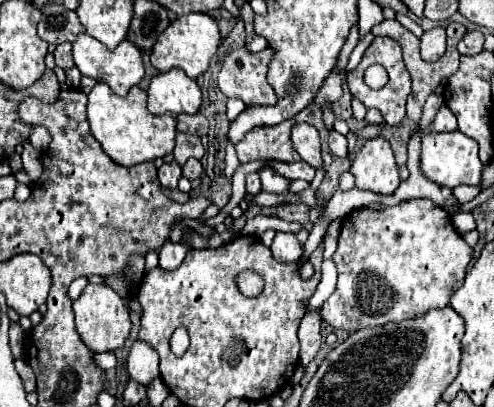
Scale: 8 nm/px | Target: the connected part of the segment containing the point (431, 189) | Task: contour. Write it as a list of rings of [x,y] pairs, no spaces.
[[[419,132],[409,140],[409,146],[407,146],[409,178],[399,184],[399,188],[389,196],[389,200],[385,200],[385,206],[393,206],[393,204],[413,200],[413,198],[429,198],[437,206],[441,206],[445,202],[445,198],[447,198],[445,190],[441,186],[435,186],[433,182],[429,182],[429,178],[419,168],[419,154],[421,154],[419,148],[421,148],[421,136],[423,134],[425,132]]]

